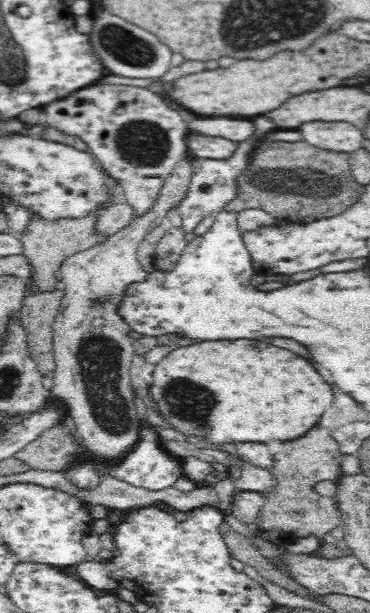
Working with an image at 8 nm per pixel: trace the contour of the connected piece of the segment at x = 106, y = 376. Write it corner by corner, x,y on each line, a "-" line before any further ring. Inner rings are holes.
187,157
165,179
150,213
131,221
120,233
96,247
65,259
57,271
62,297
51,326
55,368
50,393
68,405
76,435
84,443
84,453
98,463
122,461
134,451
140,439
142,421
129,377
134,348
128,333
132,326
121,316
120,309
129,287
146,282
149,276
136,260
136,249
157,225
167,224
167,213
174,205
178,207
192,174

